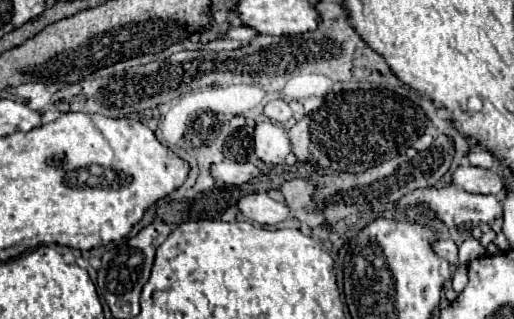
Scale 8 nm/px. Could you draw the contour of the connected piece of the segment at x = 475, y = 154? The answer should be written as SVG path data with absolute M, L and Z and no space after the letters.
M470 149L466 153L466 159L470 161L470 165L476 165L476 167L494 167L496 165L494 157L484 149Z

